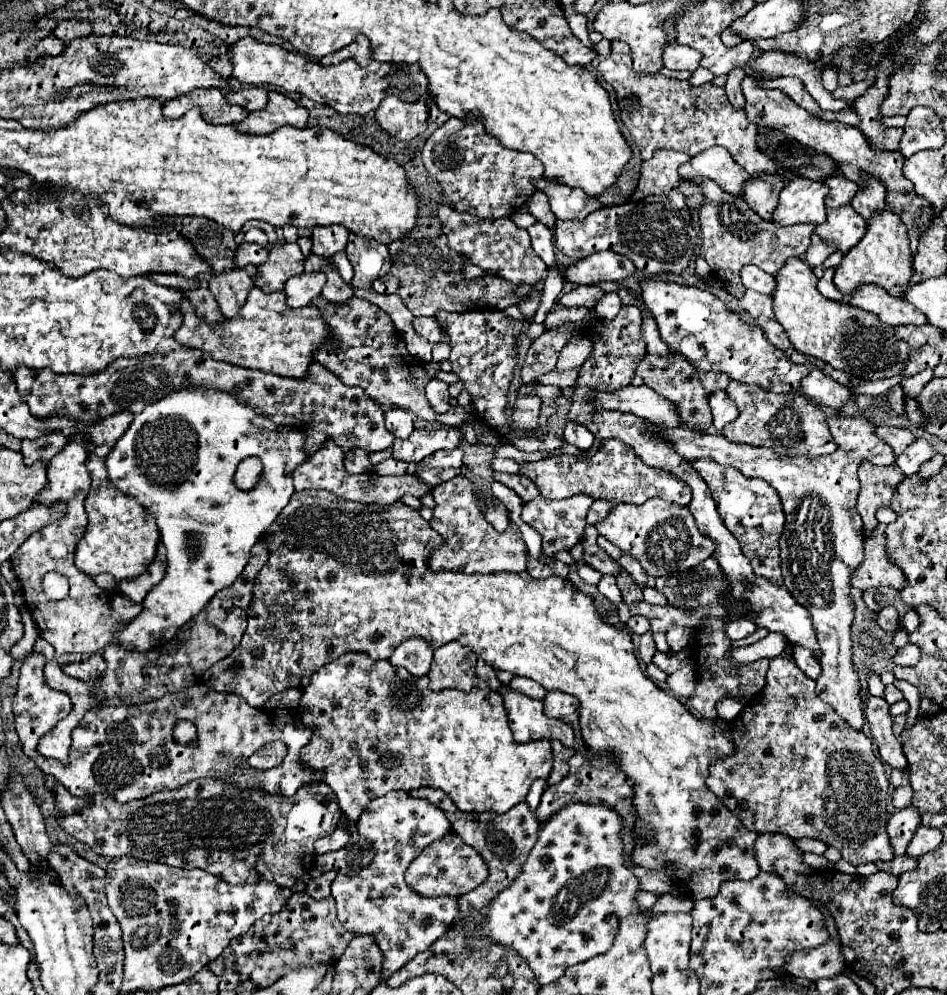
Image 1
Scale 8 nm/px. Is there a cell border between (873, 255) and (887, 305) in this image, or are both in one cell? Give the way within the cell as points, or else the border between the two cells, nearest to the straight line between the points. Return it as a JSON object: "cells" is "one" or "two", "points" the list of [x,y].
{"cells":"two","points":[[848,298],[859,288],[869,284],[882,287],[882,289],[885,289],[894,297],[903,298]]}

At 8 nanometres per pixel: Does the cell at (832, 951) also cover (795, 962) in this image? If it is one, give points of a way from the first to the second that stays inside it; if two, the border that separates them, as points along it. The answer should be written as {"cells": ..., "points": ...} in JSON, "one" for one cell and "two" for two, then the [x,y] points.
{"cells":"one","points":[[813,961]]}

